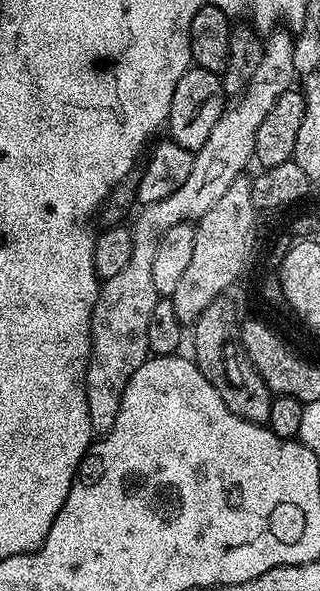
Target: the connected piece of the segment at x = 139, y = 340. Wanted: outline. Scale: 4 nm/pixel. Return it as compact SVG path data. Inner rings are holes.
M278 28L268 35L263 42L263 60L259 60L259 68L255 68L255 76L251 76L251 84L247 84L247 88L236 99L237 102L230 105L221 113L221 119L215 124L215 128L211 128L211 136L207 136L207 144L203 144L201 150L196 151L193 155L193 163L191 164L191 173L188 174L187 180L183 180L183 184L179 188L175 188L175 192L171 192L171 196L167 196L167 200L159 200L153 202L149 206L141 206L138 209L137 219L131 222L131 257L128 264L116 276L104 279L103 285L98 289L97 299L95 300L95 308L91 316L91 352L89 353L89 363L87 364L87 372L85 373L85 395L87 396L87 412L91 416L91 428L94 435L104 436L111 428L111 424L115 424L115 416L119 416L119 404L123 400L123 392L127 388L127 384L131 380L131 376L135 376L135 372L139 372L139 368L144 364L146 358L150 357L151 351L149 341L147 340L147 327L151 324L151 312L155 309L158 294L155 292L155 284L151 284L151 272L155 261L155 252L159 252L159 244L163 241L163 232L167 232L167 228L175 228L175 224L180 222L193 222L203 217L209 211L211 204L215 204L222 198L223 192L227 192L227 188L231 188L231 180L240 177L244 172L245 165L250 161L254 161L255 155L255 136L259 132L259 124L263 124L263 120L267 117L267 112L271 112L271 107L275 105L275 100L279 100L279 96L283 96L283 92L287 92L294 85L293 77L297 74L297 62L293 59L293 38L294 35L288 29Z

